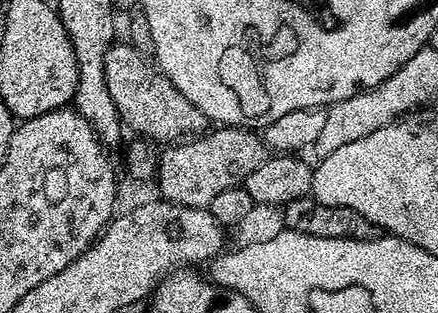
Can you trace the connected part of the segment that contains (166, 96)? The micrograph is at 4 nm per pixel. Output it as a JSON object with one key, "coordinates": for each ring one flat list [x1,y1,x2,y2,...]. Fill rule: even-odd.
{"coordinates":[[115,42,104,57,104,81,108,81,108,93,116,101,118,118,127,128,135,131,135,136,151,144,169,145,187,137,203,134,208,120,168,77,158,70,147,56,130,46,129,42]]}

